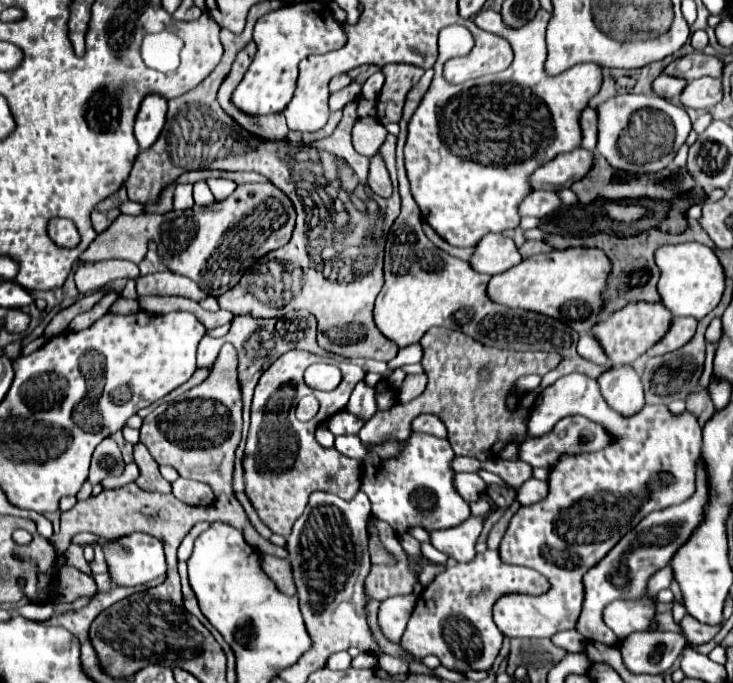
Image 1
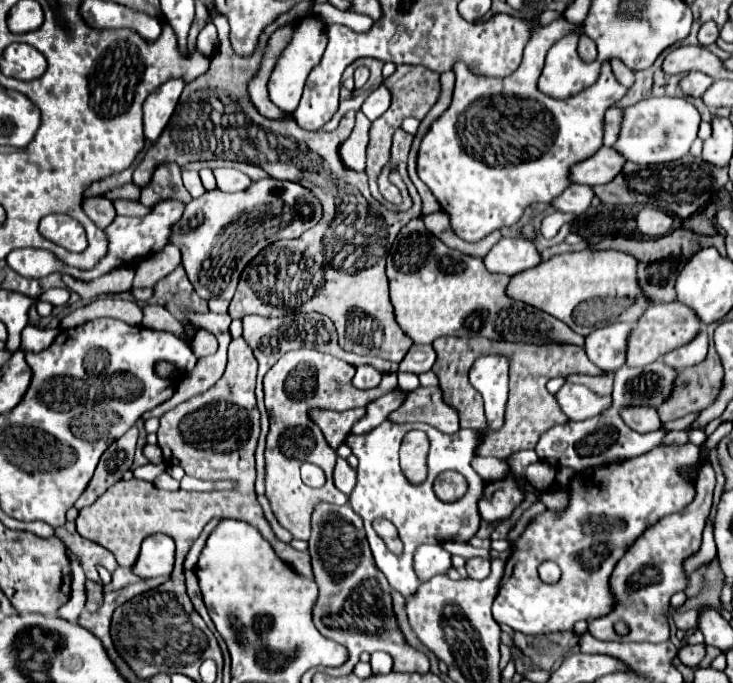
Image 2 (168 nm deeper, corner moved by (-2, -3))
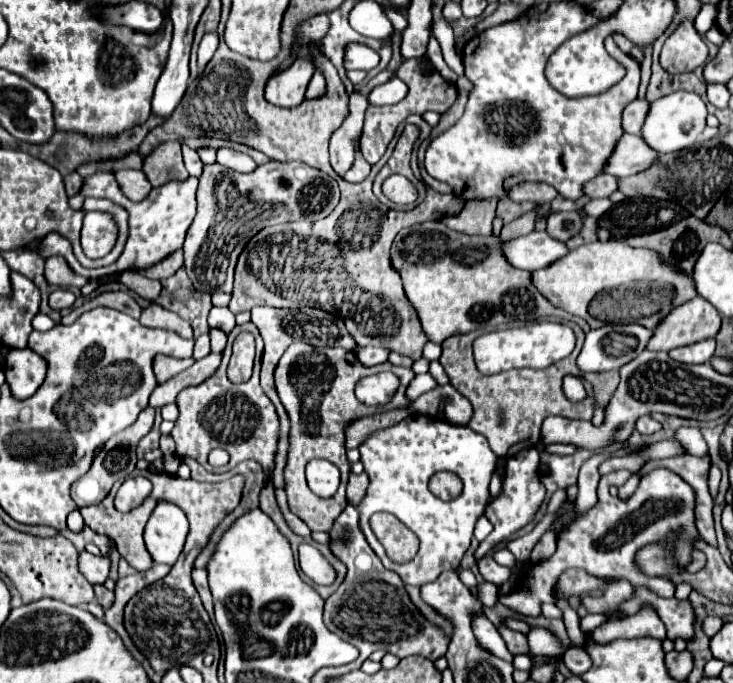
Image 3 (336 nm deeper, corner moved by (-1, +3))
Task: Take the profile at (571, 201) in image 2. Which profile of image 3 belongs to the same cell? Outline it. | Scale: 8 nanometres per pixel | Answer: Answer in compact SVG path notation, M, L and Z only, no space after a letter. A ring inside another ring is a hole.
M598 175L598 179L592 179L584 185L584 193L588 197L610 197L614 191L618 191L618 179L612 175Z

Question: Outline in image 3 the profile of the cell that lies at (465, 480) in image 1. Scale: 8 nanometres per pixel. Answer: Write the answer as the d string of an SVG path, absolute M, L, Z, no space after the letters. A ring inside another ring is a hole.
M532 447L528 451L520 451L518 455L514 455L512 459L506 461L506 477L504 477L504 489L500 493L498 499L494 499L488 507L486 507L486 517L494 523L494 531L490 537L486 537L479 544L475 551L475 558L481 559L488 552L498 547L502 541L510 539L518 529L522 529L524 525L528 525L536 511L540 509L544 495L546 495L546 487L540 481L540 473L538 473L538 465L540 465L540 453Z

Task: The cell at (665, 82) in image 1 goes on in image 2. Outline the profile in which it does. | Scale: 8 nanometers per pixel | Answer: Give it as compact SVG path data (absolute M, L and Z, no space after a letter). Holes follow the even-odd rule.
M691 71L687 73L681 81L679 81L679 89L683 91L683 95L689 97L701 97L701 93L705 93L705 89L713 83L713 79L709 75L703 75L701 71Z

